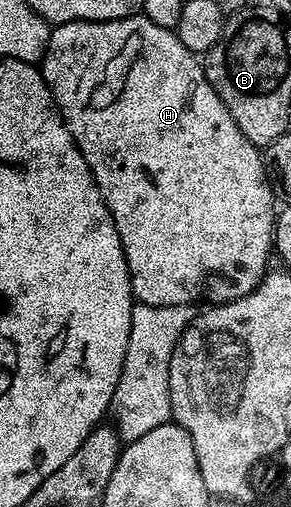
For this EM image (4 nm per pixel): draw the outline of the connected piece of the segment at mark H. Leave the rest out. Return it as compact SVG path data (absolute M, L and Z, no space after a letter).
M134 16L134 17L131 17L131 18L120 18L120 19L119 19L119 20L111 20L111 21L110 21L110 22L63 22L63 23L60 23L60 24L57 24L57 25L54 25L54 26L53 26L53 27L52 27L52 29L50 29L50 31L49 31L49 43L48 43L48 44L47 44L47 48L46 48L46 49L45 49L45 55L43 55L43 56L42 56L42 58L41 58L41 60L40 60L40 63L39 63L39 69L40 69L40 71L41 71L41 75L42 75L42 76L43 76L43 80L44 80L44 81L45 81L45 83L46 83L46 84L47 84L47 88L48 88L48 89L49 89L49 91L50 91L50 92L51 92L51 96L52 96L52 97L53 97L53 99L54 99L54 100L55 100L55 104L56 104L56 105L57 105L57 110L58 110L58 112L59 112L59 113L61 113L61 119L62 119L62 120L63 120L63 121L65 121L65 123L66 123L66 124L67 124L67 128L68 128L68 129L69 129L69 131L70 131L70 132L71 132L71 136L72 136L72 137L73 137L73 139L74 139L74 140L75 140L75 144L76 144L76 145L77 145L77 147L78 147L78 148L79 148L79 152L80 152L80 153L81 153L81 155L82 155L82 156L83 156L83 160L87 160L87 164L88 164L88 165L89 165L89 167L90 167L90 168L91 168L91 172L92 172L92 173L93 173L93 179L94 179L94 180L95 180L95 184L96 184L96 185L97 185L97 187L98 187L98 188L99 188L99 192L100 192L100 193L101 193L101 195L102 195L102 196L103 196L103 200L104 200L104 201L105 201L105 203L106 203L106 204L107 204L107 208L108 208L108 209L109 209L109 211L110 211L110 212L111 212L111 216L112 216L112 217L113 217L113 219L114 219L114 220L115 220L115 228L116 228L116 229L117 229L117 231L118 231L118 232L119 232L119 240L120 240L120 241L121 241L121 243L122 243L122 244L123 244L123 252L124 252L124 253L125 253L125 259L126 259L126 260L127 260L127 268L128 268L128 269L129 269L129 275L130 275L130 276L131 276L131 284L132 284L132 285L133 285L133 296L134 296L134 299L136 299L136 301L137 301L137 302L138 302L138 303L141 303L141 304L144 304L144 305L146 305L146 306L193 306L193 305L194 305L194 304L198 304L198 303L197 303L197 302L205 302L205 303L201 303L201 304L220 304L220 303L223 303L223 302L230 302L230 301L231 301L231 300L239 300L239 296L247 296L247 295L248 295L248 294L250 294L250 293L251 293L251 292L252 292L252 290L253 290L253 289L254 289L254 288L256 288L256 286L258 286L258 284L259 284L259 283L260 283L260 282L261 282L261 280L262 280L262 278L264 278L264 277L265 277L265 275L266 275L266 273L267 273L267 267L265 267L265 265L267 265L267 264L268 264L268 262L269 262L269 254L270 254L270 258L271 258L271 251L272 251L272 250L273 250L273 249L274 249L274 244L273 244L273 224L274 224L274 221L275 221L275 205L274 205L274 206L273 206L273 198L274 198L274 199L275 199L275 192L274 192L274 191L273 191L273 189L272 189L272 188L271 188L271 187L269 187L269 179L268 179L268 178L266 178L266 177L265 177L265 160L264 160L264 157L263 157L263 154L262 154L262 151L261 151L261 150L260 150L260 149L258 149L258 147L256 147L256 146L252 146L252 144L251 144L251 143L249 143L249 141L248 141L248 140L247 140L247 136L243 136L243 132L239 132L239 124L235 124L235 120L234 120L234 119L233 119L233 117L232 117L232 116L231 116L231 112L227 112L227 108L226 108L226 107L225 107L225 105L224 105L224 104L223 104L223 100L219 100L219 96L218 96L218 95L217 95L217 93L216 93L216 92L215 92L215 88L211 88L211 84L210 84L210 83L209 83L209 81L208 81L208 80L207 80L207 76L206 76L206 75L205 75L205 67L204 67L204 65L203 65L203 62L202 62L202 59L201 59L201 58L200 58L200 57L198 57L198 55L195 55L195 54L193 54L193 53L192 53L192 52L191 52L191 51L189 51L189 49L188 49L188 48L186 48L186 46L185 46L185 45L183 45L183 44L182 44L182 43L181 43L181 41L179 41L179 40L178 40L178 39L177 39L177 35L176 35L176 33L174 33L174 31L171 31L171 30L168 30L168 29L167 29L167 28L159 28L159 24L151 24L151 20L147 20L147 19L146 19L146 18L144 18L144 17L143 17L143 16Z

